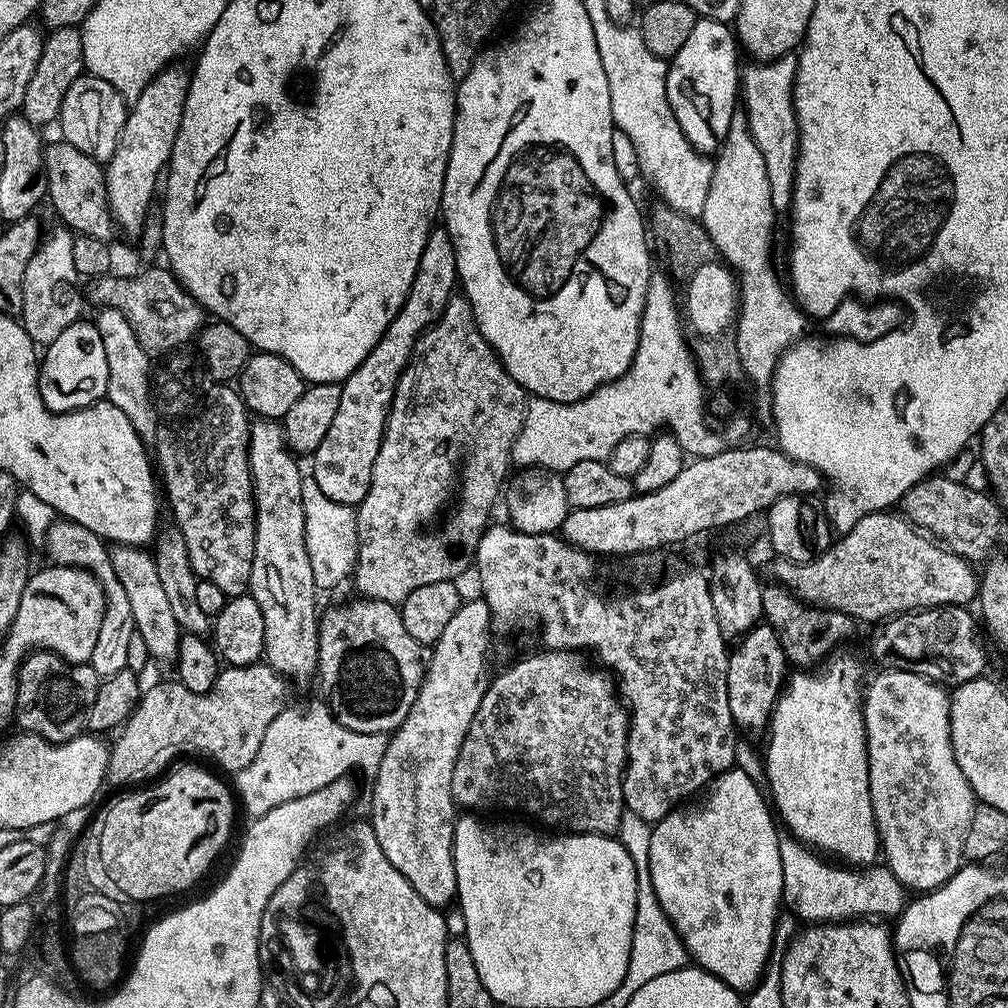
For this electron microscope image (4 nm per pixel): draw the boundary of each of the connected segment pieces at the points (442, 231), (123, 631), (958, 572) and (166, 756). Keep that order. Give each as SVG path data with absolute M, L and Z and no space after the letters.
M433 227L432 233L426 238L426 246L422 250L422 258L418 262L406 302L374 350L366 354L358 370L354 370L354 374L350 374L340 384L342 402L338 402L338 414L334 414L334 422L330 430L326 430L322 446L311 453L310 475L318 482L318 488L322 494L326 494L326 498L353 506L358 506L366 498L374 474L374 462L382 446L388 411L392 409L392 400L396 397L396 383L411 364L412 351L416 349L420 335L439 320L457 288L454 242L447 228Z
M63 518L53 519L46 530L48 536L49 561L65 564L71 568L84 568L94 574L104 587L104 617L102 630L98 630L98 646L94 646L91 666L102 678L113 676L128 666L127 652L130 651L130 638L135 634L134 610L130 610L130 601L122 582L118 582L118 574L114 574L112 553L109 545L96 536L86 526L78 526L78 522Z
M894 513L866 514L854 530L843 533L831 548L805 564L773 559L771 579L810 604L833 608L857 621L883 622L901 612L971 605L977 599L977 569L925 535L907 516Z
M263 662L237 668L225 667L206 694L194 694L194 690L186 690L186 686L178 682L162 682L154 686L154 690L141 695L131 718L115 733L116 741L111 741L107 783L140 786L155 781L181 758L200 758L196 756L213 760L217 769L225 768L229 774L240 772L254 762L254 754L258 754L258 746L262 746L262 737L266 735L270 722L274 722L289 703L288 688L289 681Z

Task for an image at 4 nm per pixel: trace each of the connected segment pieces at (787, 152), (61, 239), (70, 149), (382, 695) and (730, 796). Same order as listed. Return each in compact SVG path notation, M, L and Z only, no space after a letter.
M788 53L778 59L749 63L750 66L747 65L741 73L740 94L749 130L764 156L773 206L780 214L791 207L796 185L800 128L797 126L796 110L793 106L793 84L796 81L798 60L795 53Z
M56 226L52 233L36 249L34 258L30 258L30 266L26 266L26 278L22 290L22 310L19 315L26 334L38 346L47 346L76 320L81 319L86 304L86 296L80 293L82 277L74 266L73 233L67 227Z
M49 143L44 150L44 169L48 175L47 199L50 204L52 200L53 210L60 215L59 223L81 236L111 241L112 231L115 233L118 225L112 219L112 207L108 204L105 169L101 161L90 158L90 154L82 154L78 146Z
M356 598L353 604L332 608L320 616L318 681L324 691L323 703L332 711L332 717L350 730L391 734L400 727L406 714L410 714L410 706L414 706L414 698L418 698L418 690L428 669L429 655L425 645L410 638L397 605L385 600Z
M733 766L727 772L717 776L712 781L710 790L705 791L699 798L689 799L679 808L672 809L672 812L666 814L663 820L657 820L652 824L648 869L650 870L650 882L654 886L654 894L662 906L662 910L672 919L672 924L680 935L680 940L683 942L684 949L687 950L689 957L699 967L704 968L710 974L714 974L722 982L726 982L731 988L737 990L751 990L759 984L770 964L768 955L771 954L772 948L774 949L776 944L776 921L782 915L783 878L782 861L779 857L780 832L778 831L778 824L776 828L775 823L777 824L777 821L774 819L773 809L770 807L765 793L760 791L755 782L751 781L740 768Z

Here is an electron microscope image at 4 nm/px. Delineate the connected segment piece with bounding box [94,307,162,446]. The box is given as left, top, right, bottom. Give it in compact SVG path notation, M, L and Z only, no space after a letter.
M101 307L97 312L100 313L94 316L94 323L98 326L98 332L102 334L102 342L106 346L106 364L110 366L106 399L114 406L118 406L118 410L122 410L126 418L130 418L130 426L134 426L134 430L146 446L155 445L156 431L162 424L157 417L156 405L152 399L154 364L150 359L150 353L141 346L130 322L126 322L126 318L117 308Z

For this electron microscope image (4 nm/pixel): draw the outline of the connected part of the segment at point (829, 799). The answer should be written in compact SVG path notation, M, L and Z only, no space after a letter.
M840 650L835 653L819 670L796 670L787 677L780 693L776 707L772 709L770 727L767 729L768 749L763 749L765 774L768 776L768 789L771 803L778 813L779 819L784 819L783 827L804 845L811 846L821 853L837 852L841 861L852 866L867 866L877 863L878 853L881 851L880 836L876 833L876 819L870 802L870 778L868 777L868 736L864 733L864 701L862 699L862 685L865 683L864 668L860 660L850 653Z

